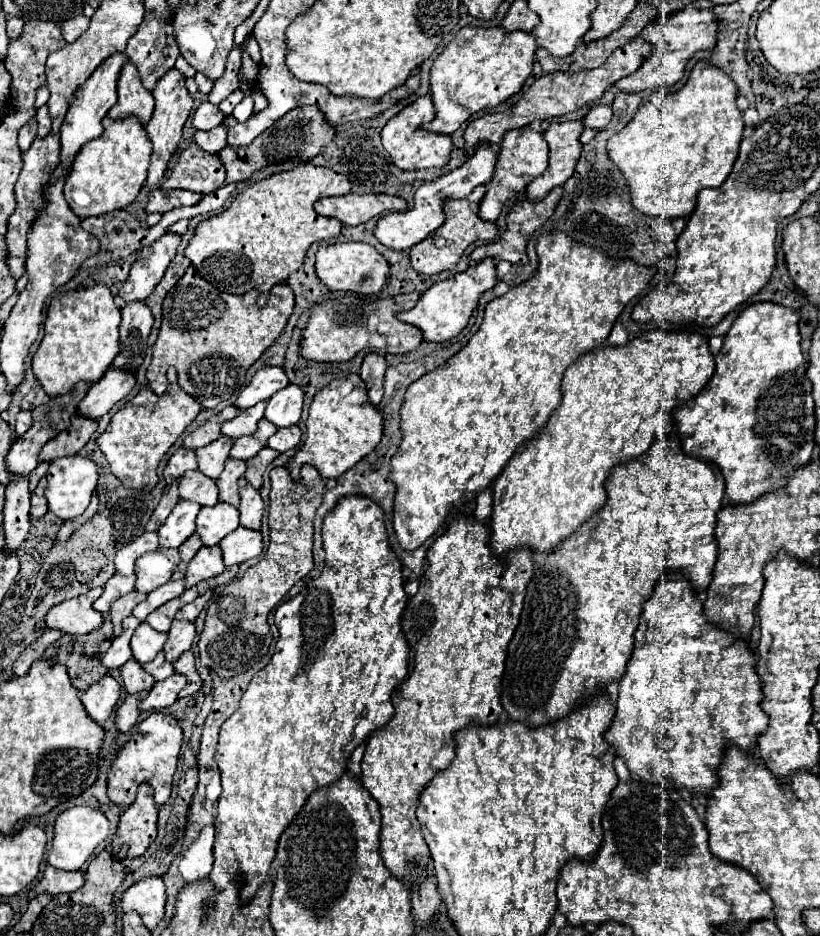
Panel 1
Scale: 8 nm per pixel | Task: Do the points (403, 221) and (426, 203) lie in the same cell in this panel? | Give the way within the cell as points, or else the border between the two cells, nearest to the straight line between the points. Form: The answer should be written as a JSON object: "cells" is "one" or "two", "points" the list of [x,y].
{"cells":"one","points":[[417,216]]}

